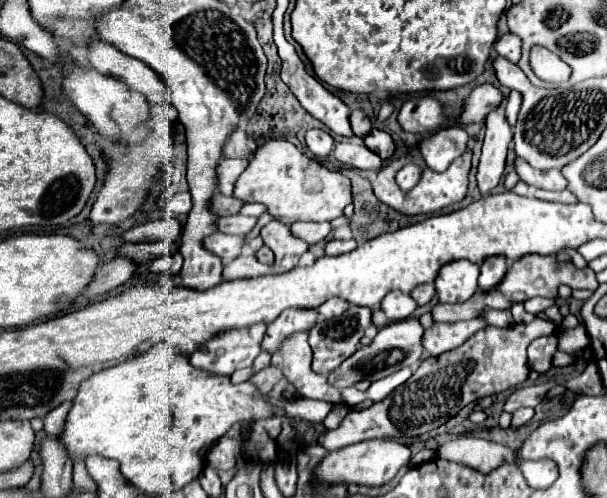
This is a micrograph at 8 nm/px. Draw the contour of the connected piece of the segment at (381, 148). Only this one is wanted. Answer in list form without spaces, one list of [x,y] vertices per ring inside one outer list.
[[[372,129],[366,137],[362,137],[362,141],[364,141],[364,145],[370,151],[378,153],[382,159],[390,159],[392,153],[394,153],[394,141],[392,141],[392,137],[388,133],[380,131],[380,129]]]

